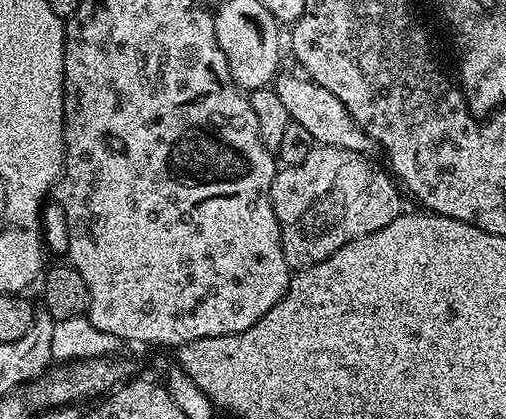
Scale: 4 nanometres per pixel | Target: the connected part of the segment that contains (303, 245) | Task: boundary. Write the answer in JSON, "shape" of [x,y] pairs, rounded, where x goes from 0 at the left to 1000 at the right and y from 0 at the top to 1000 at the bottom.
{"shape":[[[634,346],[603,377],[603,389],[563,394],[545,411],[536,439],[536,492],[555,551],[563,628],[577,647],[609,642],[650,618],[650,609],[682,589],[682,580],[737,561],[737,551],[753,551],[753,542],[769,542],[769,532],[798,506],[800,489],[789,473],[791,444],[763,411],[757,415],[753,406],[739,403],[725,384],[731,382],[719,368]]]}

